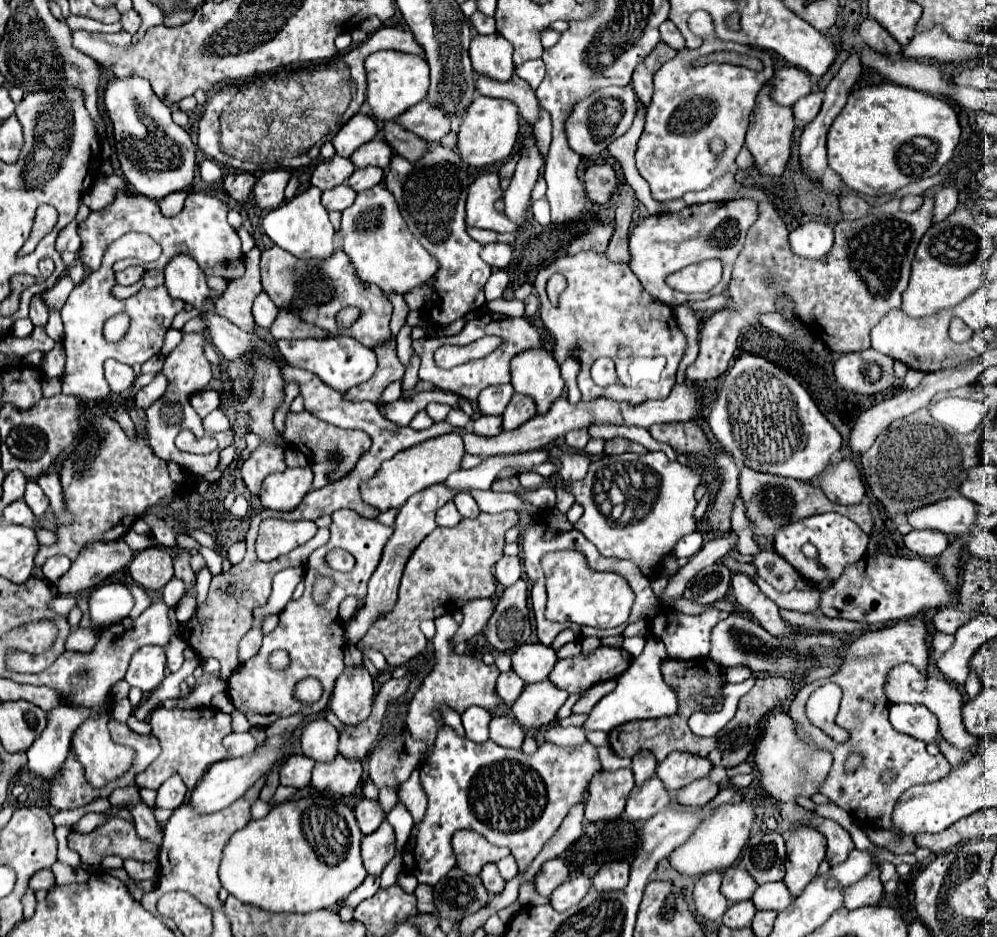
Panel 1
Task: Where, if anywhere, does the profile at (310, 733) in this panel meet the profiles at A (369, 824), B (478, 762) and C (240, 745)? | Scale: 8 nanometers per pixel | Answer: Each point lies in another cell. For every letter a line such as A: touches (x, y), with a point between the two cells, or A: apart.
A: apart
B: apart
C: apart

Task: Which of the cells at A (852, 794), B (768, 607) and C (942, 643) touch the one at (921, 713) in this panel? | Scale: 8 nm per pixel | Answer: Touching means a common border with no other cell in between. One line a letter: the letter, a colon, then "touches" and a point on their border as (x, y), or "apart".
A: touches (903, 731)
B: apart
C: apart

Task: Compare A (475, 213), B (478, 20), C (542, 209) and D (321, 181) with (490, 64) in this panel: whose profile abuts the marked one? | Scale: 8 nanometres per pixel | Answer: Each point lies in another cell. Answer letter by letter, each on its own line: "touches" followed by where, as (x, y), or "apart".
A: apart
B: touches (487, 34)
C: apart
D: apart

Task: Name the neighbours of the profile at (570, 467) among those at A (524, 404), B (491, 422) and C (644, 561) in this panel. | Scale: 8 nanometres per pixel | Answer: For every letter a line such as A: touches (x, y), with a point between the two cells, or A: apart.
A: apart
B: apart
C: touches (579, 479)

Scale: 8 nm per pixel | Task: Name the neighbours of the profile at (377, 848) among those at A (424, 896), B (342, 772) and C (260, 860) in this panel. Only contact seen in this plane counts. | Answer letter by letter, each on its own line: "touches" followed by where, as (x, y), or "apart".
A: apart
B: apart
C: touches (361, 857)

